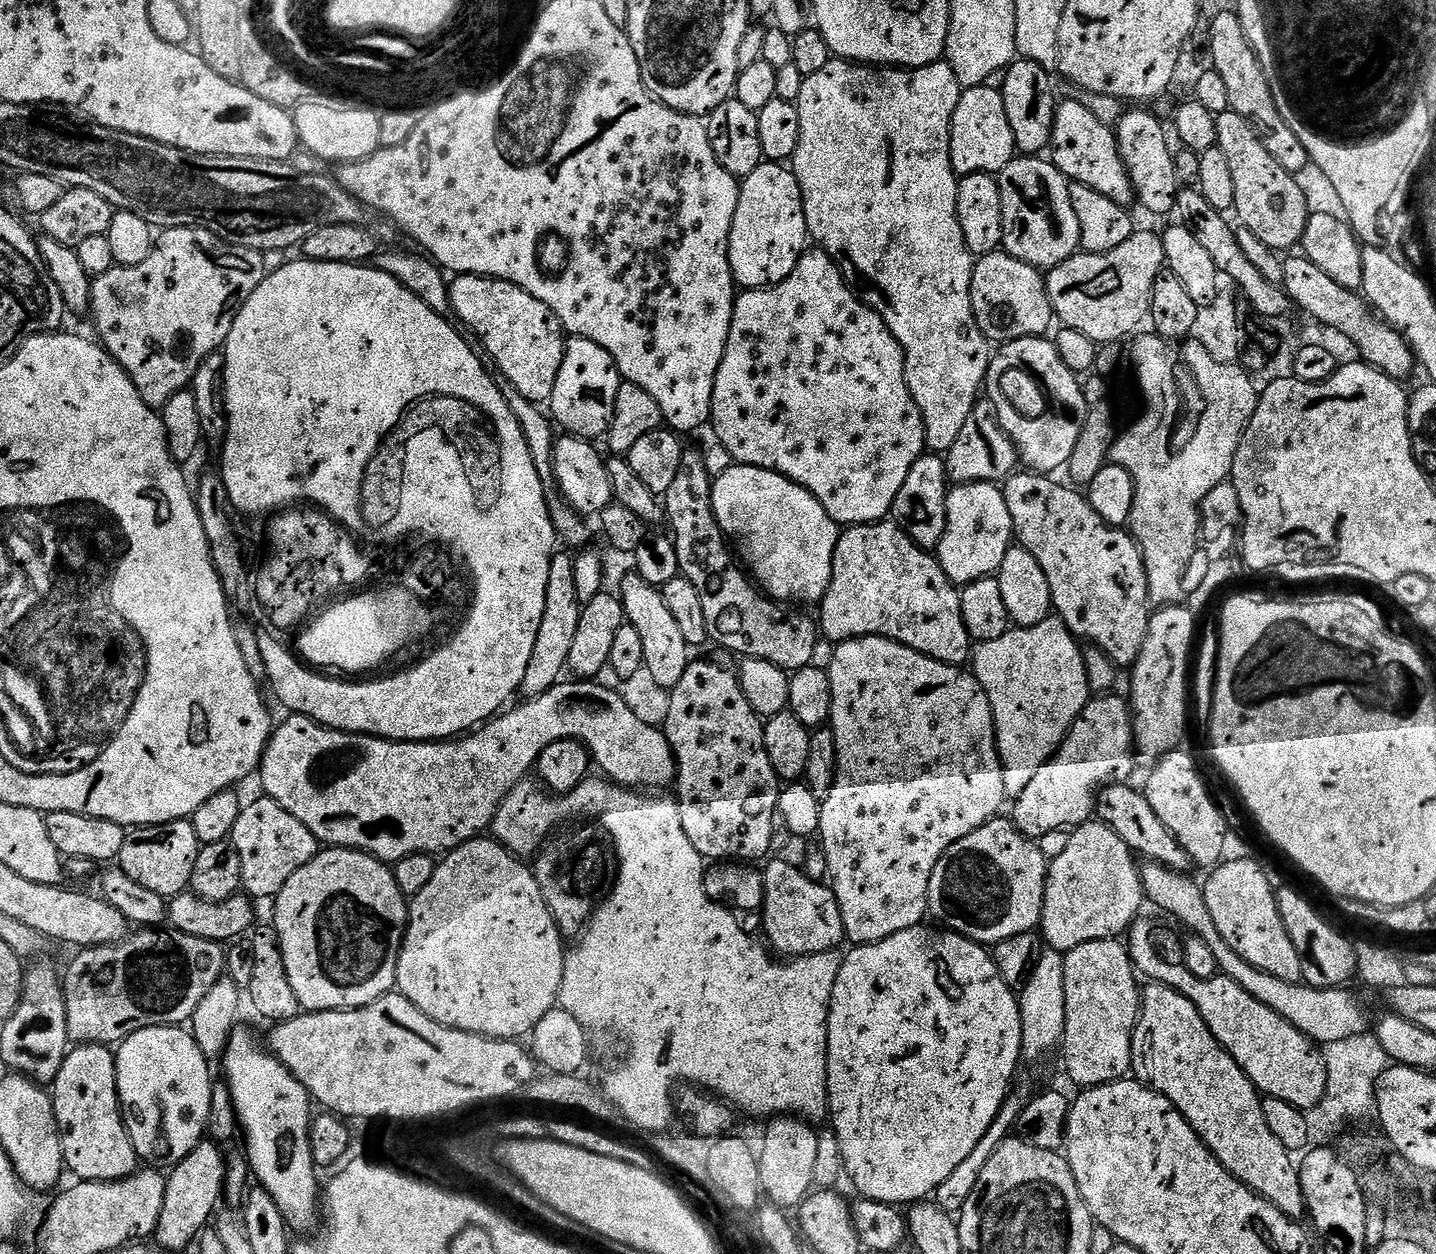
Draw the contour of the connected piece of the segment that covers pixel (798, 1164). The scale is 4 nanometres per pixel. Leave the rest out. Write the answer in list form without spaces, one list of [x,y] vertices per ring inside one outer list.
[[[787,1114],[773,1117],[769,1124],[762,1150],[758,1154],[761,1191],[765,1197],[783,1210],[799,1207],[815,1185],[815,1168],[818,1159],[820,1136],[811,1123]]]

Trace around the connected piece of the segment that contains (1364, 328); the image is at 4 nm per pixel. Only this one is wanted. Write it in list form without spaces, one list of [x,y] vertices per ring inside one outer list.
[[[1303,254],[1292,255],[1296,256],[1283,261],[1279,278],[1279,283],[1282,285],[1283,290],[1288,293],[1289,301],[1295,307],[1297,304],[1306,315],[1313,316],[1318,323],[1325,324],[1326,327],[1333,328],[1336,332],[1341,332],[1360,351],[1359,359],[1363,363],[1380,369],[1390,378],[1401,382],[1407,381],[1407,376],[1412,372],[1412,364],[1414,365],[1414,353],[1403,335],[1397,332],[1395,328],[1391,328],[1357,293],[1338,286],[1338,282],[1333,282],[1326,274],[1322,274],[1322,270],[1318,270],[1318,266],[1314,266],[1314,262],[1307,260]]]

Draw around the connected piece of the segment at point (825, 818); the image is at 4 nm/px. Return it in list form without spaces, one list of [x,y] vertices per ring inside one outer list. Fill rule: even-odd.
[[[859,636],[857,640],[846,640],[835,645],[832,653],[832,665],[827,669],[832,683],[832,715],[830,727],[836,739],[836,777],[832,789],[823,797],[820,809],[822,822],[818,833],[819,847],[822,849],[828,867],[827,883],[830,885],[838,906],[842,910],[844,935],[853,945],[877,944],[902,930],[919,928],[925,923],[928,911],[928,891],[930,874],[938,866],[938,858],[966,834],[974,834],[986,822],[1001,815],[1000,807],[1006,797],[1004,767],[1000,761],[1000,752],[996,749],[996,723],[986,690],[977,682],[971,671],[955,664],[943,664],[918,650],[896,640],[887,640],[881,636]]]

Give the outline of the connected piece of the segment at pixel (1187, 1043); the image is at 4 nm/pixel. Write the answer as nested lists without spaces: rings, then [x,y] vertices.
[[[1148,982],[1142,988],[1140,1019],[1132,1035],[1132,1058],[1140,1062],[1143,1056],[1144,1068],[1148,1071],[1147,1083],[1161,1092],[1183,1114],[1188,1125],[1200,1135],[1201,1142],[1215,1154],[1221,1166],[1257,1196],[1269,1200],[1282,1214],[1297,1222],[1303,1221],[1308,1207],[1302,1194],[1300,1170],[1293,1153],[1288,1152],[1286,1146],[1274,1138],[1270,1126],[1266,1126],[1261,1093],[1256,1091],[1242,1066],[1238,1066],[1238,1062],[1234,1062],[1218,1038],[1214,1038],[1202,1014],[1198,1014],[1198,1006],[1165,984]]]

